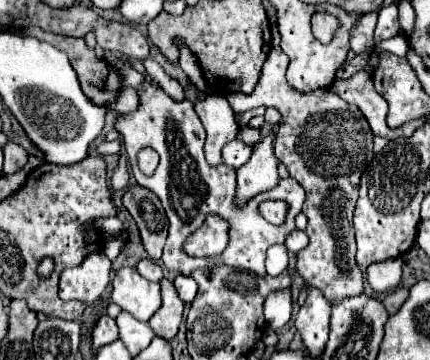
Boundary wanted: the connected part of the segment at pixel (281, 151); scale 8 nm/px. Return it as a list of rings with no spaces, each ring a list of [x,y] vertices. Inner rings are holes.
[[[275,46],[261,70],[261,78],[253,94],[227,96],[235,112],[251,108],[275,108],[281,112],[275,138],[275,156],[307,192],[303,214],[307,216],[309,244],[297,254],[295,272],[311,286],[319,288],[329,302],[363,292],[365,276],[355,264],[355,232],[353,208],[359,194],[359,180],[373,158],[373,134],[357,106],[347,104],[331,90],[297,94],[285,80],[287,56]]]

